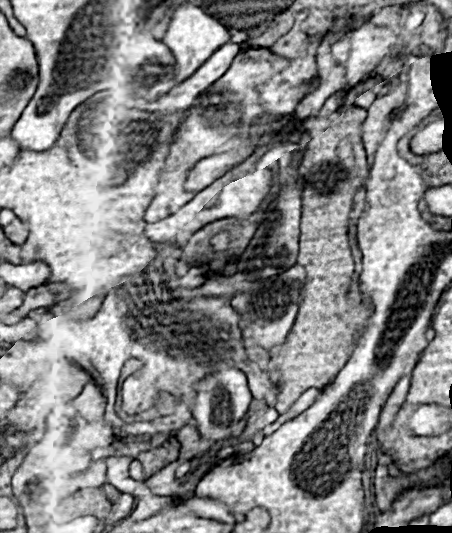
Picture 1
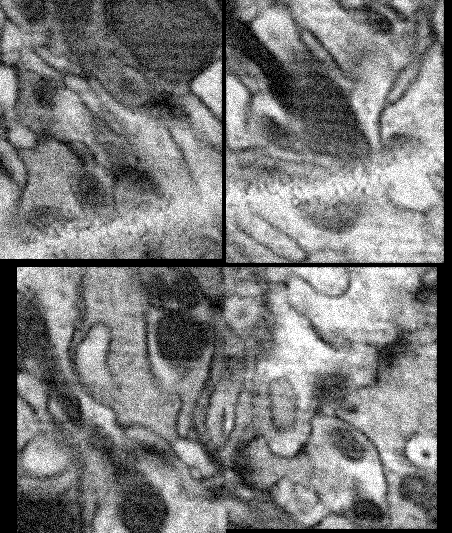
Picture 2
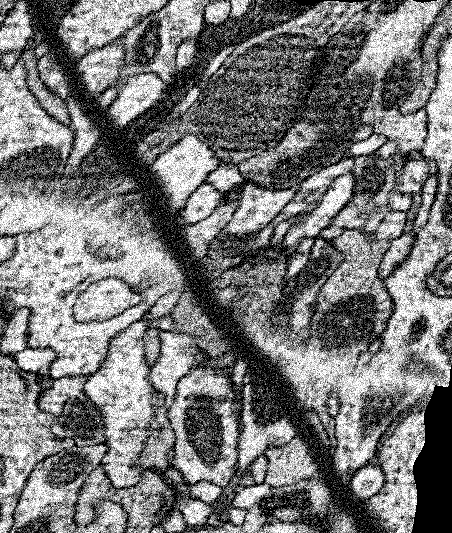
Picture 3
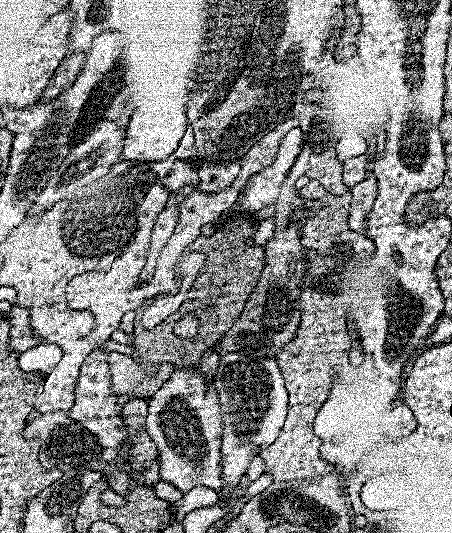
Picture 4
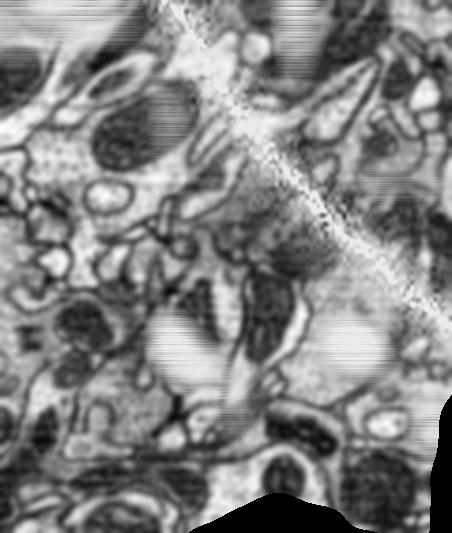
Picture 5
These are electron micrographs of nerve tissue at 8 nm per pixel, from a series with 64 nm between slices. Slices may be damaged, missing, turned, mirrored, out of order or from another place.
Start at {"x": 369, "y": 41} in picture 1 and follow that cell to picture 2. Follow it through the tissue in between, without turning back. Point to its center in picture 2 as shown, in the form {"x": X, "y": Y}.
{"x": 67, "y": 108}

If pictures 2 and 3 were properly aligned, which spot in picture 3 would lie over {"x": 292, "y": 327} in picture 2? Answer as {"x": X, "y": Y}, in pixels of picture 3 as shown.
{"x": 128, "y": 362}

